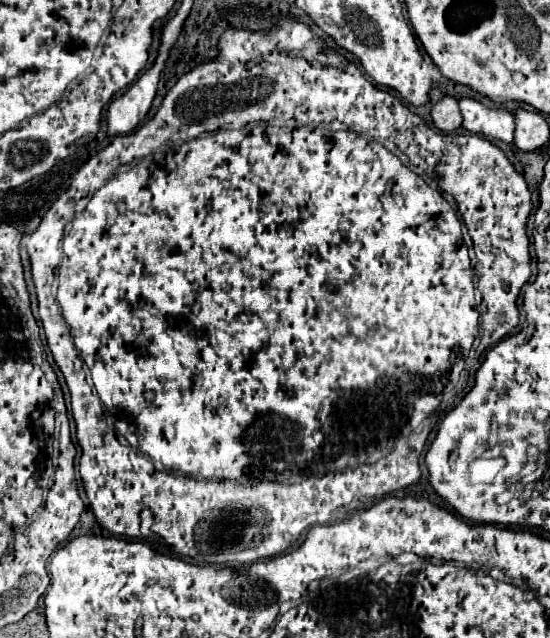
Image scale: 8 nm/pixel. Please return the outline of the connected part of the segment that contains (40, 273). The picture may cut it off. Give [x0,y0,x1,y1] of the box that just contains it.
[26,18,532,566]

